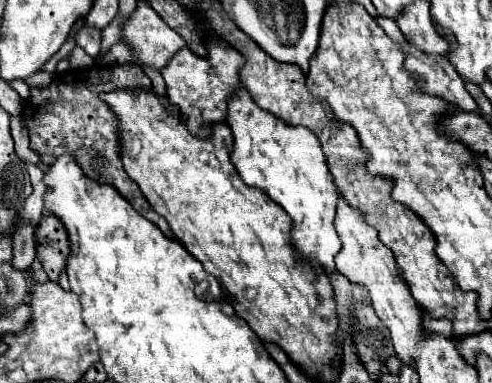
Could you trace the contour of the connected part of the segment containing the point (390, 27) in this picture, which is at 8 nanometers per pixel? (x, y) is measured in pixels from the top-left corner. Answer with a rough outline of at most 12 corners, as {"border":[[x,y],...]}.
{"border":[[375,18],[377,24],[395,42],[405,42],[395,20]]}

